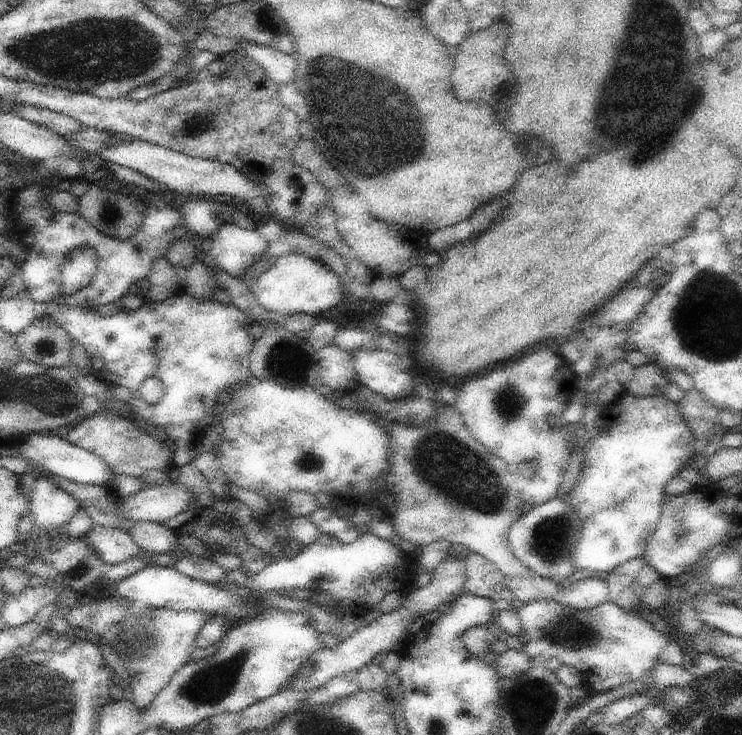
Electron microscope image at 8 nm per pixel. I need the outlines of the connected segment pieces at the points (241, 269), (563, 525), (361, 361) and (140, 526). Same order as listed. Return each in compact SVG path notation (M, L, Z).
M236 224L220 226L220 230L213 234L211 239L212 248L208 250L208 254L216 260L221 270L240 280L242 280L242 276L246 276L245 272L247 272L248 268L266 256L266 252L270 248L270 243L256 229L246 230Z
M570 496L553 498L550 501L526 509L510 527L508 540L514 556L536 574L550 578L560 586L567 586L576 572L572 560L582 536L580 514L572 508Z
M380 347L374 350L360 348L352 354L360 385L392 402L408 398L415 392L413 374L401 369L399 354L382 350Z
M138 521L128 529L132 540L142 550L156 554L179 553L178 536L165 524L152 521Z

